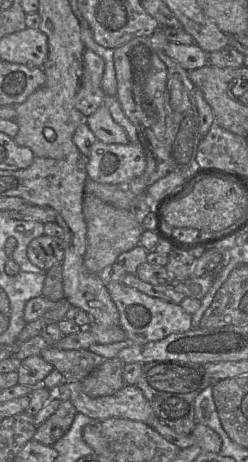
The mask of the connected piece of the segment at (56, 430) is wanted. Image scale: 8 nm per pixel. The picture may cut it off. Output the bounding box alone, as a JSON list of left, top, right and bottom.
[33,400,77,446]

